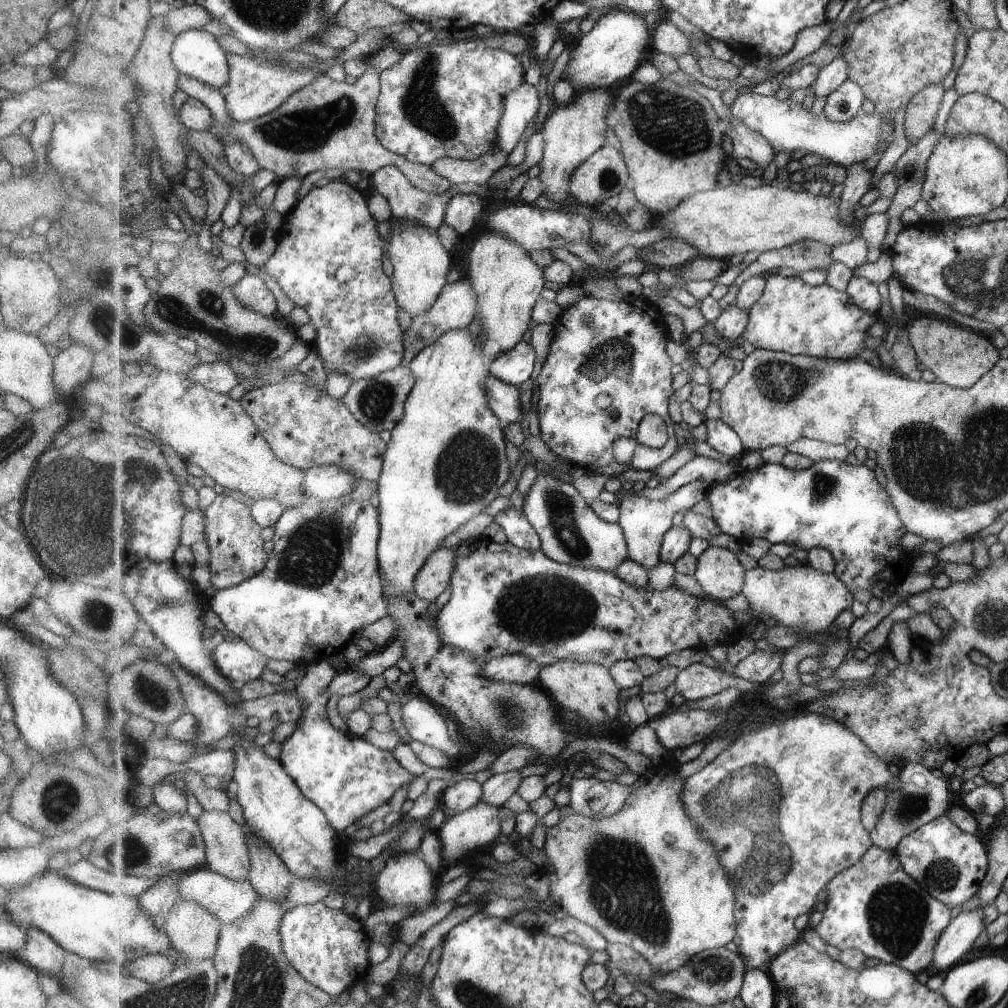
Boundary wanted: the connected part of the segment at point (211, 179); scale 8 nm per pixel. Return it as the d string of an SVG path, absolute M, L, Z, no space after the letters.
M204 163L198 173L202 179L202 186L206 190L205 196L209 202L209 214L205 218L205 226L210 229L213 224L220 222L221 214L223 214L228 201L231 199L232 187L209 164Z

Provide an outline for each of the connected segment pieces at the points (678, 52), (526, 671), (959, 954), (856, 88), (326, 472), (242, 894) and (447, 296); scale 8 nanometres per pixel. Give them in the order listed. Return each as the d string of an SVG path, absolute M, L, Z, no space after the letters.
M659 21L652 26L653 49L659 53L665 53L671 57L691 55L689 38L673 22Z
M511 654L486 661L481 674L492 680L525 685L539 682L541 668L523 654Z
M981 908L959 913L939 938L933 966L939 973L947 974L973 950L973 944L983 930L986 930L985 916Z
M848 79L836 92L829 94L823 113L834 122L849 122L858 115L865 99L862 86Z
M337 464L319 466L305 471L303 492L306 498L330 500L331 498L351 497L351 492L357 486L357 476L347 468L339 468Z
M206 867L190 871L179 878L179 892L181 892L181 902L193 902L207 908L224 924L231 924L247 916L255 904L259 902L259 894L251 885L249 880L231 880L230 877L222 876Z
M467 277L462 278L459 282L448 283L443 288L441 296L435 304L431 304L431 310L412 318L411 324L405 331L405 348L407 348L407 356L405 356L405 364L409 365L415 359L415 356L429 348L431 344L435 344L445 332L449 330L457 330L457 328L467 328L477 315L477 294L473 290L473 284L469 282Z

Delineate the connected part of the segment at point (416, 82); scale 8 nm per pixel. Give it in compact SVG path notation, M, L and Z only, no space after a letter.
M483 38L455 44L421 45L403 54L397 64L382 72L376 136L387 150L416 164L433 167L441 158L477 160L498 146L505 97L523 82L525 68L521 60L503 48L491 48Z

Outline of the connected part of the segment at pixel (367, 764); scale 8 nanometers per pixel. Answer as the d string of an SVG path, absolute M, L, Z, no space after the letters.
M326 659L307 666L304 678L295 688L298 698L305 700L299 718L301 724L282 745L279 760L302 794L319 806L331 826L343 834L345 828L359 822L365 814L387 804L393 794L407 786L415 776L395 760L391 750L383 750L350 730L341 732L331 726L324 713L324 704L329 702L329 688L337 674Z

